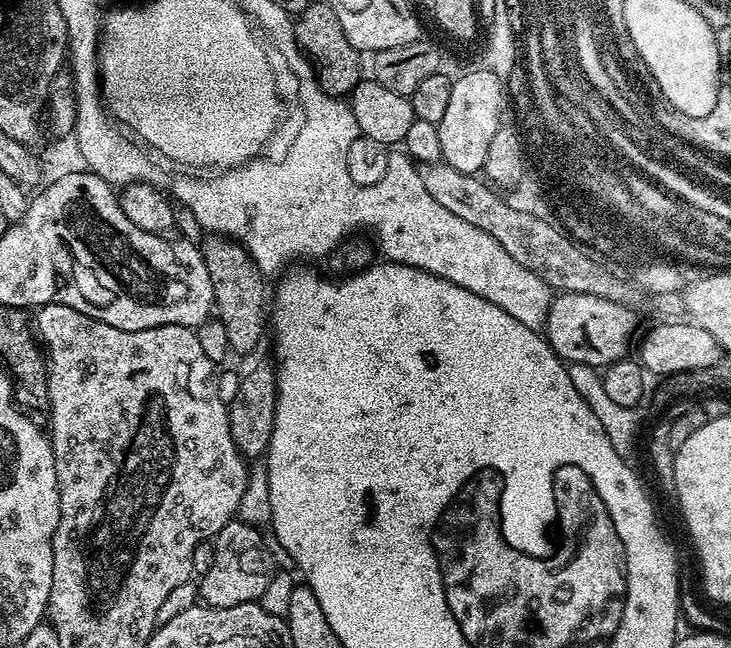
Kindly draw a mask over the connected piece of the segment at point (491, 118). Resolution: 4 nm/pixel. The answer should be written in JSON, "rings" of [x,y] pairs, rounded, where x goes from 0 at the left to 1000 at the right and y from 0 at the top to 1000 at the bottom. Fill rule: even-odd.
{"rings":[[[636,110],[629,119],[618,123],[616,157],[605,188],[596,193],[599,219],[605,219],[606,252],[647,269],[655,267],[668,252],[673,205],[680,201],[679,173],[683,171],[684,134],[679,120],[665,111],[655,116]]]}

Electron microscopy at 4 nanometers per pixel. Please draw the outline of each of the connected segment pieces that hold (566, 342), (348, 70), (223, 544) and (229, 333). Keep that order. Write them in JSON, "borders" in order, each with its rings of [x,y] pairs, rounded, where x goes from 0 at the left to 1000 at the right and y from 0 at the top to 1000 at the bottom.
{"borders":[[[[784,451],[765,452],[756,461],[750,480],[750,495],[743,503],[750,532],[755,542],[765,546],[767,556],[777,562],[806,562],[808,568],[825,571],[833,562],[855,554],[860,548],[859,535],[871,523],[870,475],[859,475],[845,466],[834,466],[834,460],[818,460],[813,454],[785,454]]],[[[446,3],[427,6],[412,25],[404,26],[405,69],[416,86],[430,100],[432,122],[440,139],[461,151],[475,150],[487,130],[495,122],[492,93],[495,82],[479,71],[479,59],[468,46],[468,34],[457,22],[457,15]]],[[[320,799],[293,830],[293,873],[282,880],[271,895],[271,920],[283,937],[319,938],[332,932],[352,931],[380,872],[372,866],[372,852],[361,835],[361,827],[345,809],[332,809]]],[[[301,367],[294,372],[286,383],[278,384],[282,417],[287,417],[287,435],[293,441],[293,471],[294,486],[309,503],[309,522],[315,522],[315,539],[328,549],[339,549],[356,531],[356,523],[361,519],[361,494],[364,500],[364,475],[361,481],[361,437],[364,427],[356,420],[350,406],[342,398],[342,392],[327,377],[312,367]]]]}

